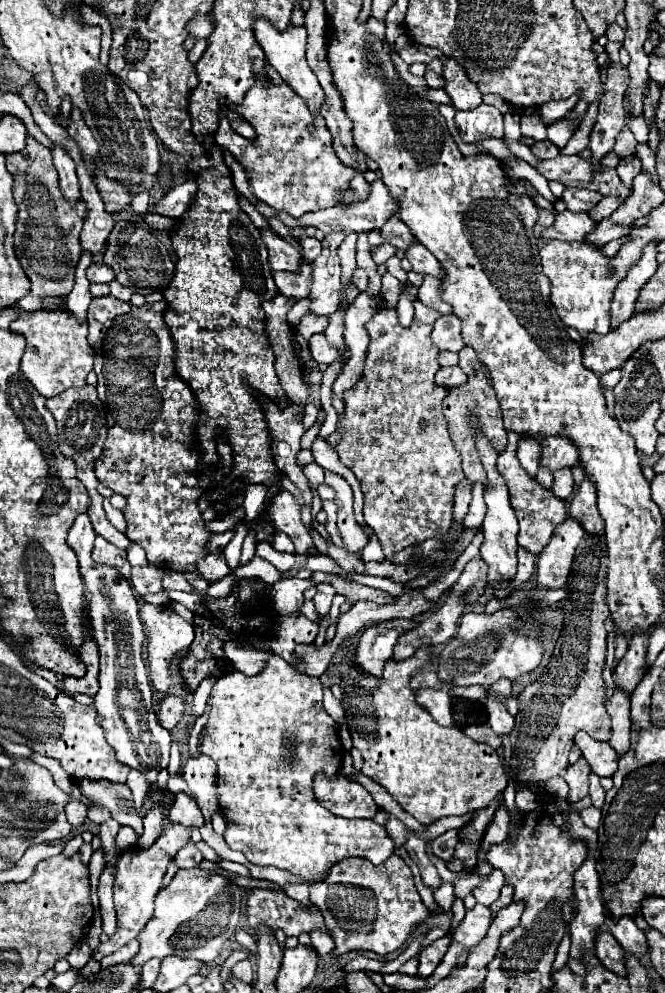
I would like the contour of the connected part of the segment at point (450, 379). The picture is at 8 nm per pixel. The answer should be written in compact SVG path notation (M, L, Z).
M448 366L448 368L440 368L436 374L436 384L440 386L462 386L468 380L468 376L462 372L460 366Z

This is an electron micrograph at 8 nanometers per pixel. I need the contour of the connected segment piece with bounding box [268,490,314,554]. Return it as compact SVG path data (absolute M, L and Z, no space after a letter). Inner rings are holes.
M280 490L278 496L272 498L272 504L268 508L268 520L276 530L290 536L296 546L294 554L308 554L310 548L314 548L312 536L300 520L300 508L296 504L296 498L290 492Z

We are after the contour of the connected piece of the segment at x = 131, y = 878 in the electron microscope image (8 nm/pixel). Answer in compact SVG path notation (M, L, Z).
M170 824L170 828L164 830L164 834L148 848L148 850L138 850L130 848L118 856L118 872L116 872L116 882L114 882L114 902L116 902L116 914L118 914L118 928L110 936L108 942L100 944L94 950L94 960L100 962L104 956L116 952L130 940L134 940L140 930L146 926L146 922L152 918L154 912L154 898L162 888L162 878L166 874L168 864L176 856L176 852L190 842L190 828L180 826L180 824Z

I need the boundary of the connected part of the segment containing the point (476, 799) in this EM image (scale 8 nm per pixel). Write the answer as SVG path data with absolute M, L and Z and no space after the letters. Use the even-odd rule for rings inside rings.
M422 648L408 660L402 662L390 660L384 666L382 678L372 678L372 676L366 678L364 674L352 668L352 660L338 664L344 690L342 708L346 712L354 748L358 748L364 758L362 774L384 786L386 792L402 806L402 810L414 816L424 826L430 826L432 822L444 816L464 816L472 810L486 808L500 792L504 792L508 784L508 776L504 774L504 766L494 748L466 738L466 734L460 732L458 728L456 730L442 728L432 720L432 716L422 706L416 704L414 692L410 690L408 682L414 670L420 670L428 662L430 662L428 648Z

